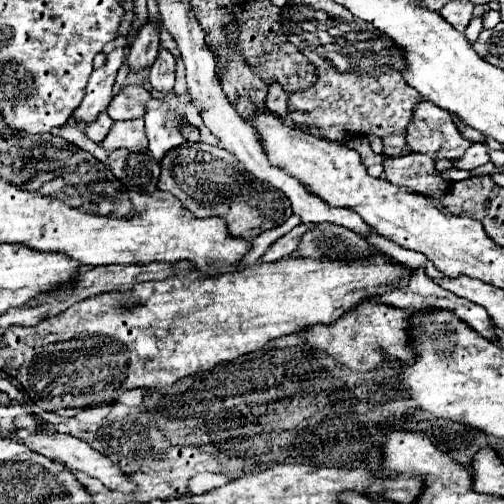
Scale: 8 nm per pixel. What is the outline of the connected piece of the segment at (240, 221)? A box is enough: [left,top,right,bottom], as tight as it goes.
[159,143,293,239]

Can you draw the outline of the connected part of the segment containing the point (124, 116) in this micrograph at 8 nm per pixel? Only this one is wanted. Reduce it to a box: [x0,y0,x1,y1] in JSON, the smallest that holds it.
[107,85,151,121]

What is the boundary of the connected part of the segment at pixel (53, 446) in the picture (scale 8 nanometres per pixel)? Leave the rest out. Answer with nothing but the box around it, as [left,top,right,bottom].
[13,429,129,493]

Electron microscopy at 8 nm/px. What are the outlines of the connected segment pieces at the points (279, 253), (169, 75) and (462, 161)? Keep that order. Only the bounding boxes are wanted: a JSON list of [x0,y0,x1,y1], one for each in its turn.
[[261,223,313,263],[149,49,175,95],[453,145,489,169]]

